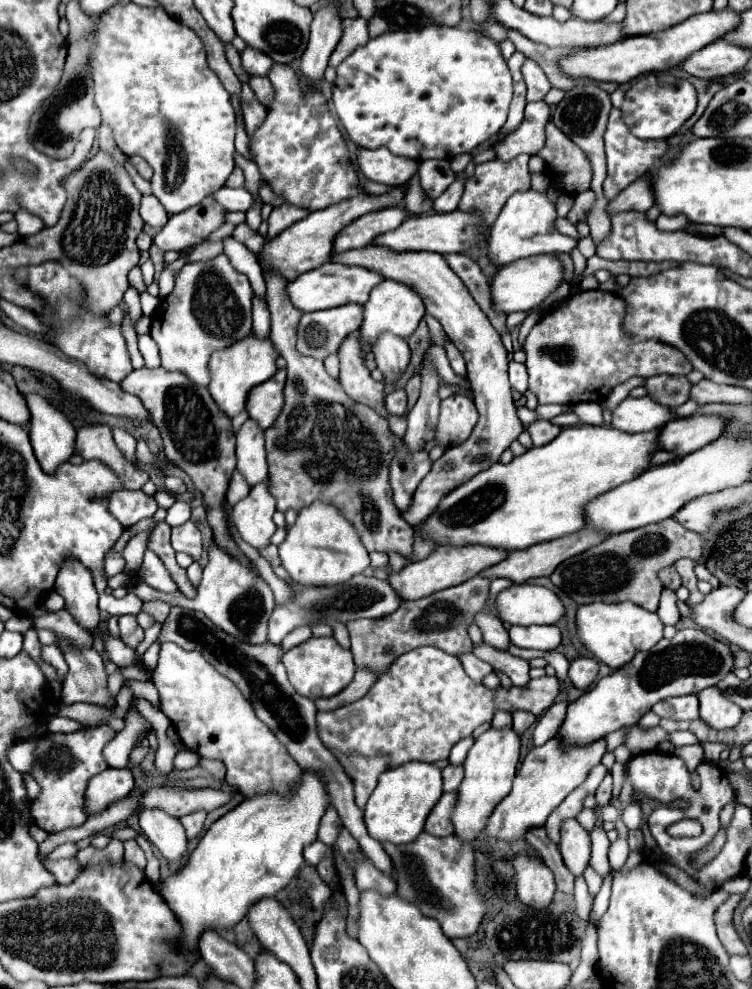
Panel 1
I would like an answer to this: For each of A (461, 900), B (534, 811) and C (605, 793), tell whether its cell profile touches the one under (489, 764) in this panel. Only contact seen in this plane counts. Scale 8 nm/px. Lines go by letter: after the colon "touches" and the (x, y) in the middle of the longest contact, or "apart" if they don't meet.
A: touches (462, 839)
B: touches (499, 803)
C: apart

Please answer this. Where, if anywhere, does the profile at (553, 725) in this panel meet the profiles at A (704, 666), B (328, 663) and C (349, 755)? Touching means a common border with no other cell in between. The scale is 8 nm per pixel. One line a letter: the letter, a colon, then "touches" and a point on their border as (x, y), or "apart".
A: touches (563, 720)
B: apart
C: touches (546, 709)

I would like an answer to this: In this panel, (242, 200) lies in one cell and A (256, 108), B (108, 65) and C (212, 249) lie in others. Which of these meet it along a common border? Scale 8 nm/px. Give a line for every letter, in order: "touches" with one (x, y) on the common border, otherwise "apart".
A: apart
B: touches (218, 189)
C: apart

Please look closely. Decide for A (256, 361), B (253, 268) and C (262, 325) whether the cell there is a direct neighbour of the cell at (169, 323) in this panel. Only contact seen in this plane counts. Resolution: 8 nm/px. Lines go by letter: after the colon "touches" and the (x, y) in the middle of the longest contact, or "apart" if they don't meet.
A: touches (220, 349)
B: touches (240, 272)
C: touches (251, 313)

